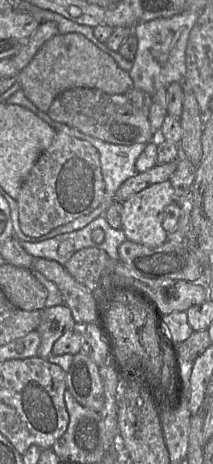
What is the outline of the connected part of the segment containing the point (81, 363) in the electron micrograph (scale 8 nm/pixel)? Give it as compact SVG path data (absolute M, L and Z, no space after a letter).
M83 352L73 356L66 372L67 389L83 407L100 412L104 405L104 385L99 367Z

